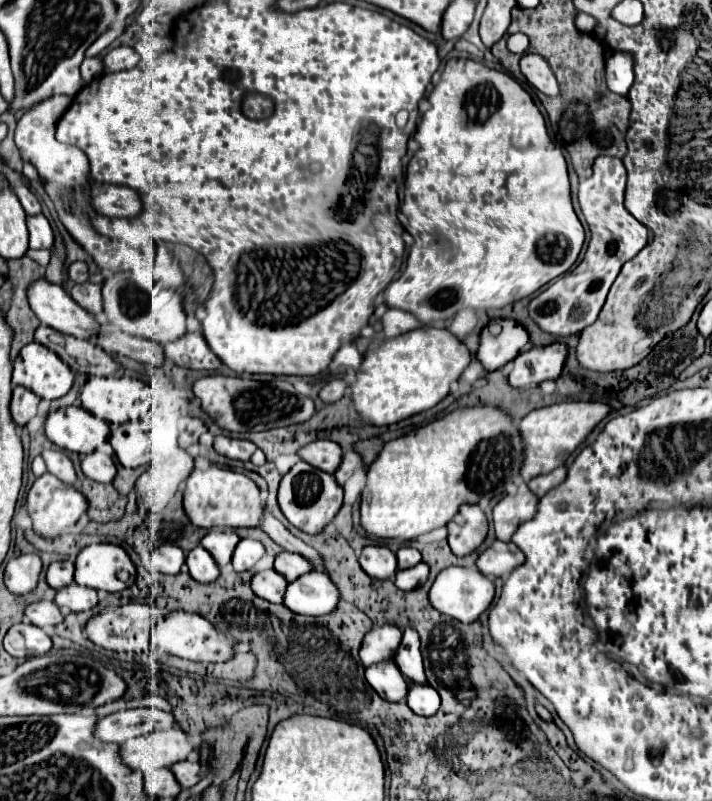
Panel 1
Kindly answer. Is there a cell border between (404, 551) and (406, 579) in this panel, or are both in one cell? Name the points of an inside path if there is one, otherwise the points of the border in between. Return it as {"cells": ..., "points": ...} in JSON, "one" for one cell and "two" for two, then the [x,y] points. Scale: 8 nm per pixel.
{"cells":"two","points":[[398,569],[406,570],[407,568],[412,568],[413,566],[416,566],[417,564],[419,564],[419,562],[422,561]]}

